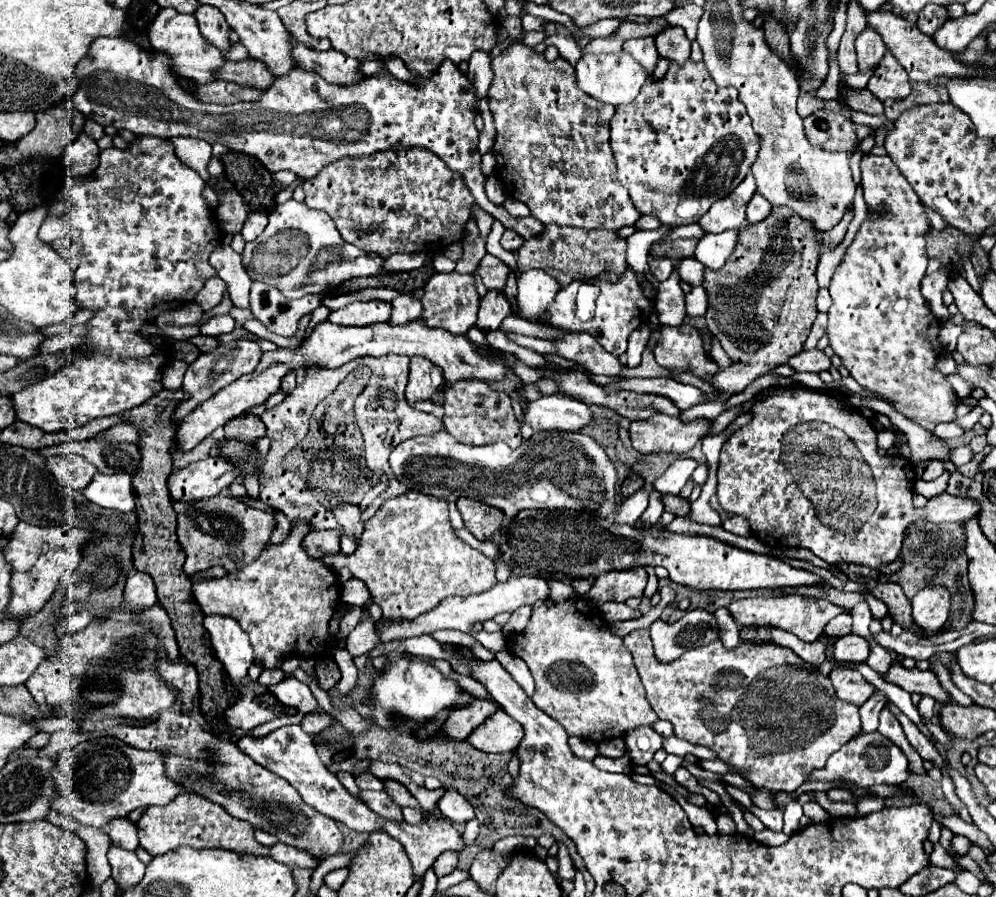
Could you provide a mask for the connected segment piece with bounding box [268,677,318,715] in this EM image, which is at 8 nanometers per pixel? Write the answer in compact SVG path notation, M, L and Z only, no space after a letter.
M288 677L276 685L270 685L268 687L270 693L282 703L282 705L288 705L288 707L296 707L300 709L298 715L306 715L306 713L312 713L312 711L318 711L318 703L310 691L308 685L300 683L298 679L294 677Z

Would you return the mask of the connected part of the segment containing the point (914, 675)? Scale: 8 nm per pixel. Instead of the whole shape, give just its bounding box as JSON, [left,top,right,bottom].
[886,663,952,703]

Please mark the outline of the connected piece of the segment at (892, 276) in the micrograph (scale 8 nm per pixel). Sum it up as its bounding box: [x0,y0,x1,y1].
[826,155,958,431]

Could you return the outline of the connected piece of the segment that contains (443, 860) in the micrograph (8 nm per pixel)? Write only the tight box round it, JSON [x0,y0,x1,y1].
[434,851,458,877]

